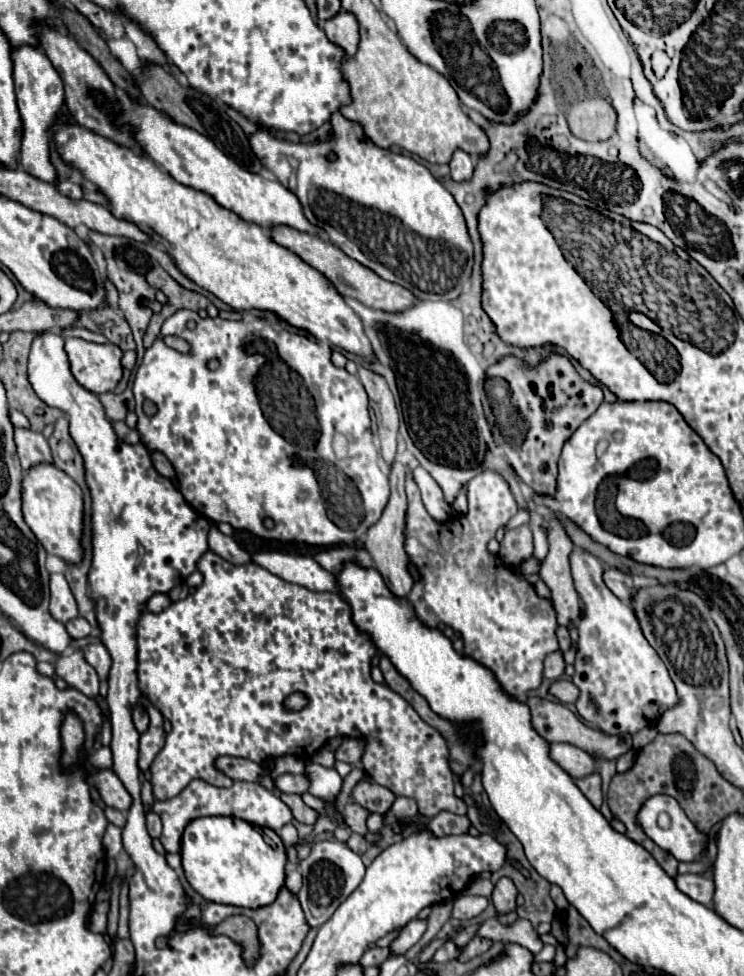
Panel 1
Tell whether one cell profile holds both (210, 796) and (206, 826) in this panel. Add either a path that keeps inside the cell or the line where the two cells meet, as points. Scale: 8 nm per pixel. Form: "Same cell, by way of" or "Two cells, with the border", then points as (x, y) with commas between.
Two cells, with the border (180, 854), (183, 833), (193, 819), (210, 816), (238, 817), (243, 819), (243, 821), (247, 821), (247, 823), (251, 823), (251, 825), (261, 827)

